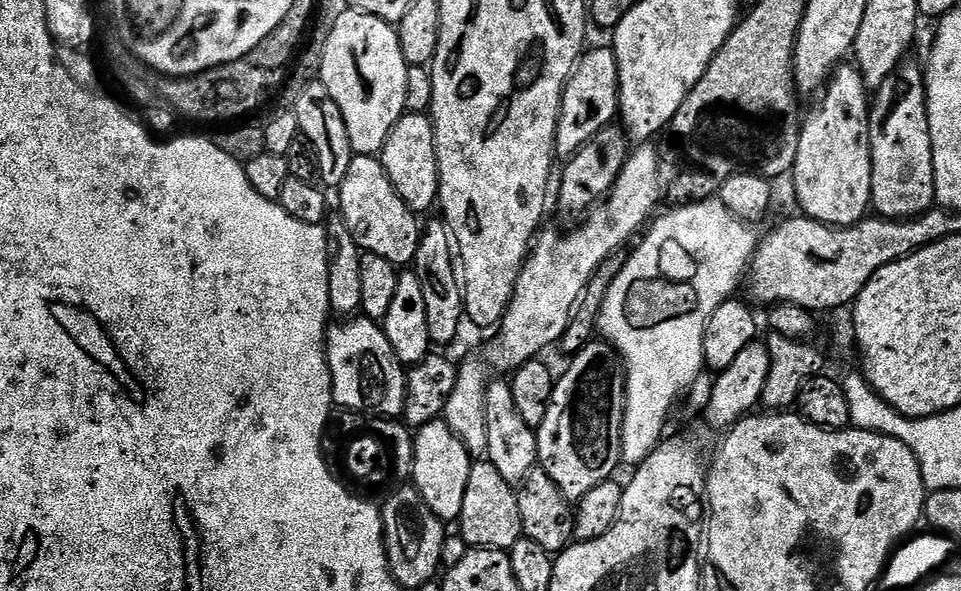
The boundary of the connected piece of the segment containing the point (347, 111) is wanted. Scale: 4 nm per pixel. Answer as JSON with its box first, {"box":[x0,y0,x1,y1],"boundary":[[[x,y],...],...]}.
{"box":[319,10,409,156],"boundary":[[[349,10],[334,22],[330,38],[322,54],[322,70],[319,83],[330,90],[330,98],[338,102],[342,118],[346,122],[346,134],[350,134],[350,146],[357,156],[376,156],[384,148],[390,130],[406,111],[406,80],[409,64],[404,61],[402,46],[398,42],[395,27],[389,21],[378,18],[369,12]]]}

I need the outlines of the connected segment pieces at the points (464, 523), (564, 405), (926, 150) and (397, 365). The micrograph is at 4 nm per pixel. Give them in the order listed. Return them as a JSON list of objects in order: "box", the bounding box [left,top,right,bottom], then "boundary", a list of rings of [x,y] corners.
[{"box":[458,462,522,552],"boundary":[[[487,462],[473,463],[470,482],[466,482],[466,498],[462,498],[462,514],[458,521],[458,535],[469,548],[493,548],[508,552],[522,539],[522,514],[518,514],[516,488],[494,466]]]},{"box":[535,342,628,502],"boundary":[[[593,342],[586,345],[580,352],[575,353],[571,357],[572,365],[569,366],[568,369],[565,370],[564,373],[559,373],[557,382],[556,382],[556,389],[552,391],[552,401],[550,402],[550,406],[546,410],[546,418],[542,422],[542,426],[538,429],[535,429],[536,433],[536,454],[538,457],[538,464],[539,467],[544,468],[546,470],[546,474],[550,474],[550,478],[554,478],[554,482],[558,486],[558,490],[562,490],[562,494],[566,497],[569,502],[579,502],[581,498],[583,498],[586,494],[590,494],[590,490],[594,490],[594,486],[598,486],[602,482],[606,482],[607,480],[613,479],[617,475],[616,467],[621,467],[622,464],[622,457],[620,455],[620,451],[622,450],[622,430],[624,429],[624,411],[626,410],[626,394],[628,393],[628,378],[624,371],[624,361],[620,359],[620,353],[616,351],[613,345],[607,342]]]},{"box":[868,62,936,220],"boundary":[[[911,62],[899,64],[890,74],[890,78],[886,78],[886,82],[882,82],[882,86],[875,89],[874,95],[870,100],[868,110],[868,133],[870,134],[870,158],[872,159],[872,203],[877,217],[886,220],[909,220],[915,216],[921,216],[923,212],[927,212],[929,208],[936,204],[936,183],[934,182],[934,154],[932,153],[932,135],[930,134],[930,118],[928,117],[928,87],[924,84],[925,69],[920,68]]]},{"box":[326,318,406,418],"boundary":[[[344,318],[336,323],[329,327],[326,341],[333,405],[372,418],[403,417],[406,368],[394,354],[383,327],[367,318]]]}]

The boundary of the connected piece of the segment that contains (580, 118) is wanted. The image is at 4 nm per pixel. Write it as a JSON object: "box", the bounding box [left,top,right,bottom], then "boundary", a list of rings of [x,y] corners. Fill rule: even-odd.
{"box":[556,47,620,158],"boundary":[[[589,47],[581,56],[576,71],[564,88],[560,117],[556,123],[556,156],[571,158],[586,142],[617,119],[620,111],[620,78],[618,58],[611,47]]]}

